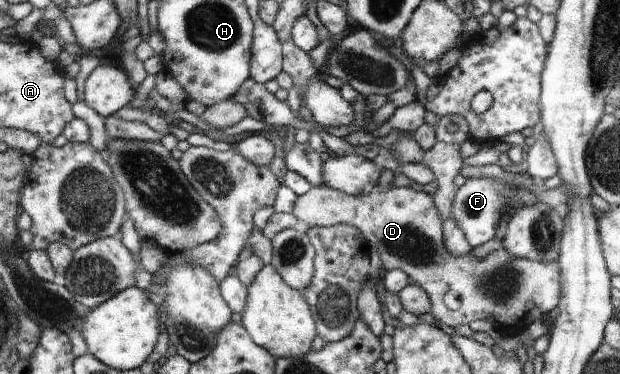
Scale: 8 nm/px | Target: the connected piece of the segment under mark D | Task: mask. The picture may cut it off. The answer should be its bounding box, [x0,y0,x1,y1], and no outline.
[292,184,562,327]

